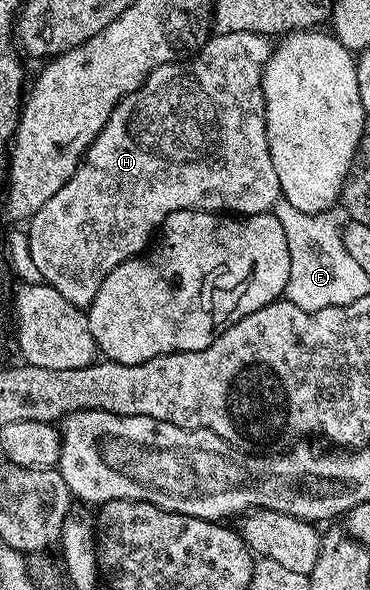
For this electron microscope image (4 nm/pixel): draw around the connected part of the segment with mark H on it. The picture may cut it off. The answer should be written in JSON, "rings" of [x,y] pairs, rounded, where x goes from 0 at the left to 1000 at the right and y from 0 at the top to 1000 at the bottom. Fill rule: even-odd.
{"rings":[[[622,54],[619,58],[584,58],[565,63],[562,69],[516,93],[505,102],[451,105],[422,112],[405,122],[386,142],[357,159],[343,159],[324,175],[297,190],[276,224],[241,247],[214,281],[135,339],[103,353],[70,383],[78,407],[81,436],[103,454],[111,473],[127,483],[143,485],[189,515],[219,522],[246,519],[265,488],[276,488],[276,475],[319,454],[341,441],[365,437],[389,429],[414,408],[416,398],[430,392],[432,381],[459,366],[459,359],[484,356],[568,356],[576,359],[614,359],[630,366],[662,363],[719,363],[759,341],[751,292],[741,292],[741,271],[730,271],[730,244],[719,231],[719,183],[714,181],[714,158],[708,156],[708,129],[714,112],[724,105],[741,83],[738,73],[716,59],[665,54]]]}

